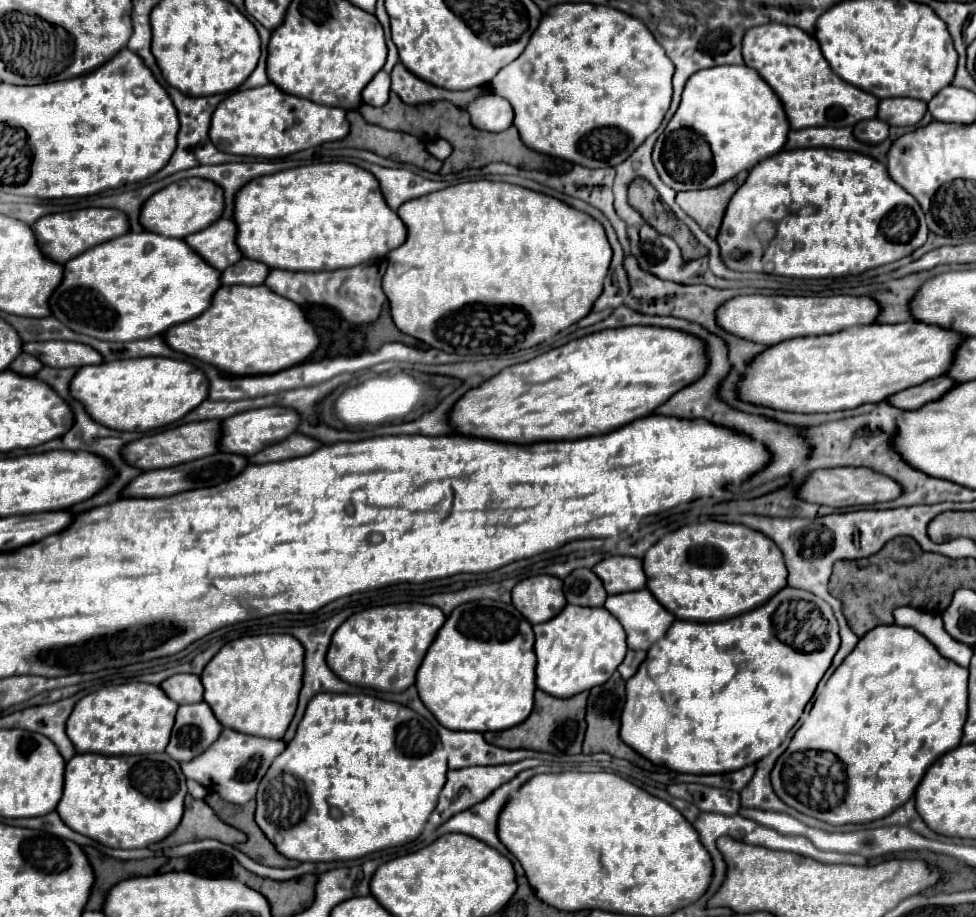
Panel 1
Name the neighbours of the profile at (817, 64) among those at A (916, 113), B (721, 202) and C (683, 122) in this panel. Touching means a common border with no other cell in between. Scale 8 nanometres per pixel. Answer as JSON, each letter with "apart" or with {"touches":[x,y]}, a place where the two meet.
{"A":{"touches":[877,109]},"B":"apart","C":{"touches":[770,89]}}

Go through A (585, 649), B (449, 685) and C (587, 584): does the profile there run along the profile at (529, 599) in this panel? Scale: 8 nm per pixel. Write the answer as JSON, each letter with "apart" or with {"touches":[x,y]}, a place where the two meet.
{"A":{"touches":[551,618]},"B":{"touches":[522,614]},"C":{"touches":[563,592]}}

